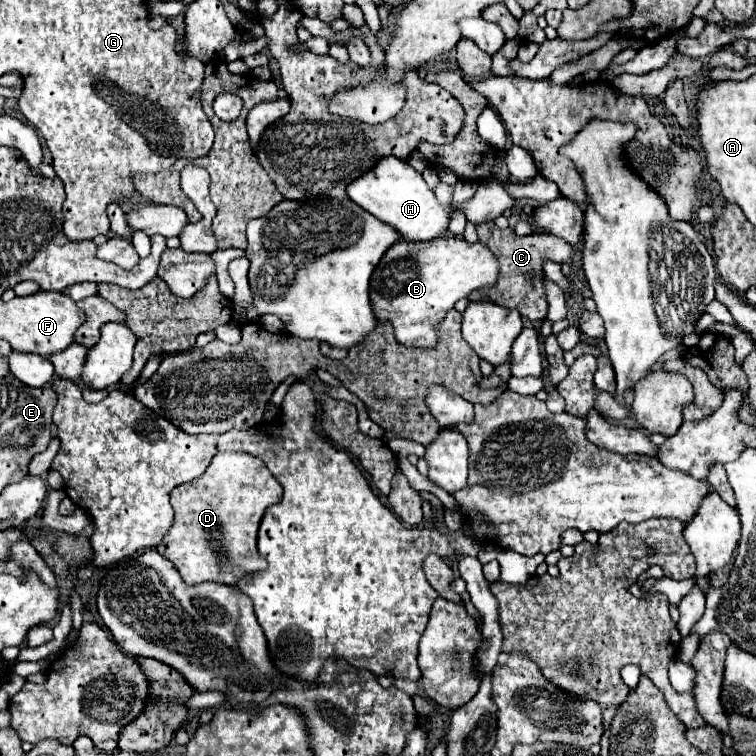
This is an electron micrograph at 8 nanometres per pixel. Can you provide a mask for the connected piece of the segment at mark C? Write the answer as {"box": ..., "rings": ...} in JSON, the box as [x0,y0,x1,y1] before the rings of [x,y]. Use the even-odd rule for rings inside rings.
{"box":[470,220,576,320],"rings":[[[492,220],[482,222],[478,226],[478,238],[496,254],[496,258],[500,262],[500,278],[494,288],[484,288],[484,290],[472,292],[470,300],[480,300],[486,296],[490,302],[518,310],[528,320],[542,320],[548,310],[544,285],[540,282],[542,280],[542,276],[540,276],[542,274],[542,258],[550,258],[558,264],[566,264],[568,260],[572,260],[576,246],[570,246],[568,242],[562,242],[560,238],[554,238],[552,234],[516,236],[512,228],[500,230]]]}

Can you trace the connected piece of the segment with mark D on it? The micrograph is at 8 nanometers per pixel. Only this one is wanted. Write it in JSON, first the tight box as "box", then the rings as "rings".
{"box":[156,452,282,586],"rings":[[[218,452],[212,458],[208,470],[200,478],[174,488],[170,498],[172,498],[172,508],[176,512],[174,524],[156,550],[168,560],[172,560],[172,564],[178,568],[186,584],[218,582],[234,586],[242,576],[266,568],[266,560],[260,558],[256,548],[258,526],[266,508],[280,502],[282,486],[270,474],[270,470],[262,460],[246,452]]]}

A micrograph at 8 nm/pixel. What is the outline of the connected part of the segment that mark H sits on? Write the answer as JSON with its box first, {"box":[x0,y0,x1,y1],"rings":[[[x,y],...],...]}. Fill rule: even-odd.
{"box":[348,156,450,240],"rings":[[[394,156],[384,158],[378,162],[378,166],[374,166],[374,170],[352,182],[348,186],[348,196],[360,208],[392,226],[402,240],[434,240],[448,232],[450,216],[446,206],[436,200],[434,192],[426,186],[420,172]]]}

